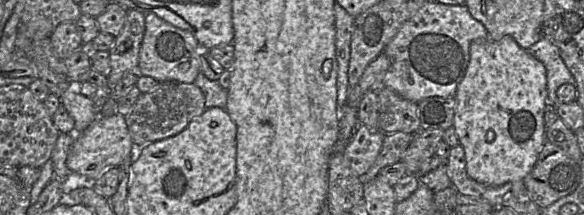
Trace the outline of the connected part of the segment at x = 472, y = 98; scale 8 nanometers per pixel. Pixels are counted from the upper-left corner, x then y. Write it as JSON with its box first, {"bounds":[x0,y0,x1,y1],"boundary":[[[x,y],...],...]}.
{"bounds":[454,35,547,186],"boundary":[[[509,35],[499,41],[476,40],[470,45],[470,59],[456,90],[454,129],[465,151],[466,171],[475,181],[492,186],[522,181],[534,167],[546,141],[544,110],[547,104],[544,64]]]}

